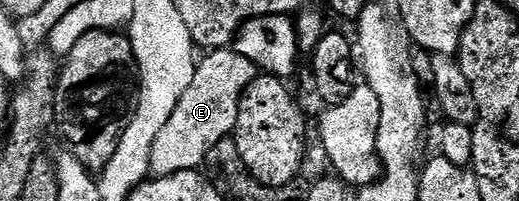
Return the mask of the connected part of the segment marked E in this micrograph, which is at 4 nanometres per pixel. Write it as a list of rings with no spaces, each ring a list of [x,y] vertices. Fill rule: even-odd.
[[[213,49],[208,52],[205,60],[200,60],[195,69],[195,77],[191,77],[191,85],[187,85],[187,93],[179,97],[179,105],[175,105],[175,113],[171,113],[167,125],[155,139],[155,145],[149,158],[149,170],[154,176],[174,175],[180,171],[196,171],[205,158],[216,152],[219,141],[230,138],[237,128],[239,105],[245,90],[257,80],[259,69],[247,57],[239,57],[232,49]]]

